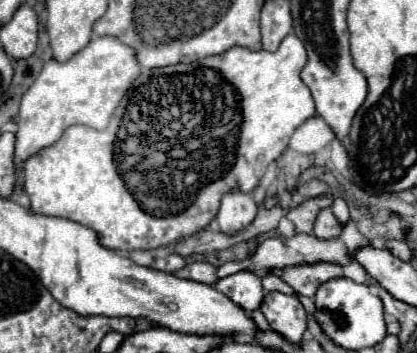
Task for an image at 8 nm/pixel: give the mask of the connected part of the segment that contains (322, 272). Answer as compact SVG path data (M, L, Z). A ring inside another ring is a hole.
M316 263L316 265L308 265L308 267L292 267L292 271L288 271L288 275L280 275L280 271L274 271L274 275L282 277L298 295L306 295L306 297L314 297L316 289L334 279L334 277L342 277L342 267L330 265L330 263Z

